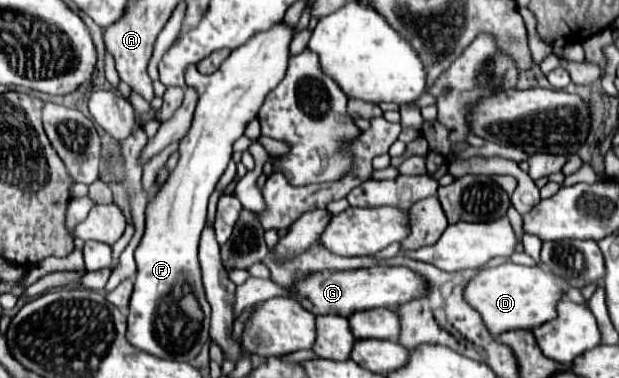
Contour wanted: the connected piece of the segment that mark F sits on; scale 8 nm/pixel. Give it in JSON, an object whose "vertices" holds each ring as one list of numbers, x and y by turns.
{"vertices":[[277,22,273,28,257,32,257,36,253,36,253,40,247,40,245,46,235,48,217,72,201,76,195,64,189,64,189,68,185,70,187,84,197,88,199,92,199,104,195,110,193,126,187,132,187,136,179,142,179,162,175,170,169,174,169,180,161,184,157,194,147,204,147,228,141,238,141,244,135,250,137,278,129,304,127,338,139,350,161,356,165,360,191,362,201,352,203,344,209,342,209,302,205,300,205,290,201,284,201,266,197,260,199,236,207,222,207,200,231,160,233,142,257,116,265,96,283,80,287,72,289,44,293,40,293,32,295,30,285,22]]}

